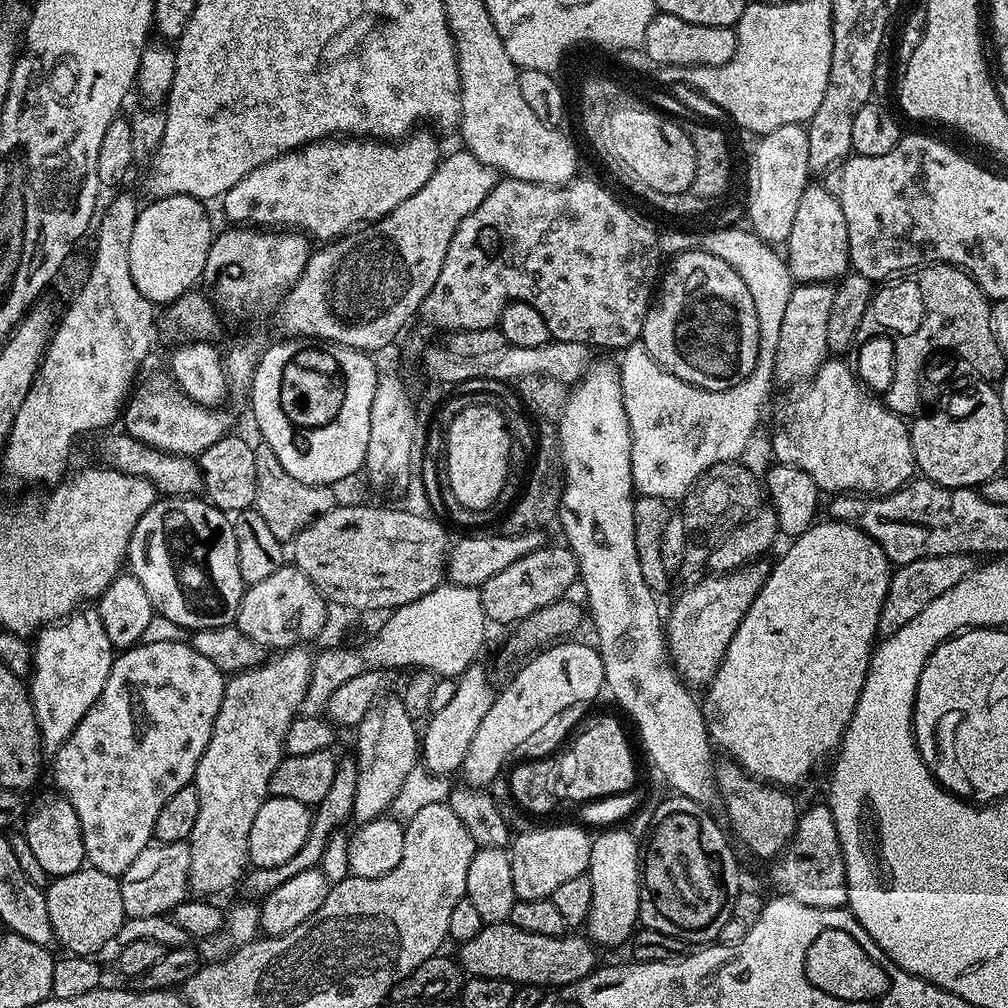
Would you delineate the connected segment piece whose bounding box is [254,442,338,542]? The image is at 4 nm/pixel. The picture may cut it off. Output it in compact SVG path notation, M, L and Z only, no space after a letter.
M257 443L255 449L254 467L258 473L258 490L254 507L258 514L262 514L262 519L266 521L268 529L273 532L274 538L278 538L281 542L290 542L323 512L337 507L335 487L298 482L298 478L293 478L291 474L286 474L286 470L282 470L282 462L278 462L274 450L270 450L268 444Z

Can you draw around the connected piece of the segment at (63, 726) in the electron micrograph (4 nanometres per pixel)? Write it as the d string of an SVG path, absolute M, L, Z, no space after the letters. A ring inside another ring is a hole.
M92 606L77 610L57 623L41 627L34 639L33 669L26 687L40 727L43 751L55 754L66 738L70 738L78 722L82 722L86 710L98 702L98 694L102 694L102 686L106 686L106 678L112 669L114 649L110 638L106 638L99 611Z

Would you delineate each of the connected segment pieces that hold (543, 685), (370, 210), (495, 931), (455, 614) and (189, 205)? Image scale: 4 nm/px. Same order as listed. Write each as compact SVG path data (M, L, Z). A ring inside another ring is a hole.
M557 642L537 651L524 662L529 664L522 665L516 677L495 693L486 718L482 718L482 726L478 726L478 734L474 734L474 742L470 742L470 750L466 750L462 776L473 788L480 790L486 786L483 784L490 783L500 767L513 759L518 746L550 718L574 702L595 701L595 696L602 692L605 682L599 651L591 643L568 643L572 642Z
M424 130L413 131L399 142L381 142L375 138L325 138L315 140L312 144L304 144L292 152L283 152L278 158L250 170L250 174L246 174L246 178L242 178L242 182L230 186L230 190L222 198L224 216L228 222L236 226L255 226L265 230L295 230L303 232L305 236L316 242L338 240L341 236L347 236L348 233L355 232L357 228L371 224L372 221L380 220L386 214L390 214L390 210L394 210L394 206L402 206L402 202L406 202L406 198L410 198L410 194L418 194L418 190L422 190L422 186L426 186L426 182L430 182L434 170L440 165L442 151L440 152L440 144L436 141L434 133L420 131Z
M510 923L485 924L470 942L459 945L458 963L468 976L506 978L517 986L536 984L545 990L555 990L563 984L573 984L586 978L598 967L597 949L587 935L547 936L518 930ZM596 951L596 952L595 952Z
M447 582L435 588L430 594L422 594L414 602L395 609L384 625L378 628L380 644L368 652L372 660L416 660L413 669L435 672L440 678L459 678L471 664L477 663L480 651L484 648L484 624L486 617L482 610L482 598L474 588L463 588Z
M161 196L151 201L153 204L144 204L140 209L138 218L134 222L134 235L130 237L130 274L134 277L134 286L138 286L140 293L145 296L153 306L167 306L173 300L177 300L182 294L193 291L203 281L204 271L206 270L206 254L210 254L214 227L212 220L208 217L205 201L195 200L193 196Z

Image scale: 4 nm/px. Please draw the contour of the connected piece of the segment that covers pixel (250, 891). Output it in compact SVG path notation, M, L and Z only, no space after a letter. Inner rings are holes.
M341 759L334 770L334 783L330 785L326 798L322 798L322 802L315 805L312 825L309 826L309 833L306 835L305 842L302 843L302 848L292 858L287 858L286 862L282 862L281 865L266 866L265 868L249 867L245 871L242 881L242 889L244 888L245 894L248 895L245 897L263 898L269 896L274 890L278 890L278 886L282 886L282 882L294 878L294 874L302 874L302 870L317 867L331 836L341 831L345 827L344 823L349 823L352 820L354 790L358 790L358 770L355 759Z

